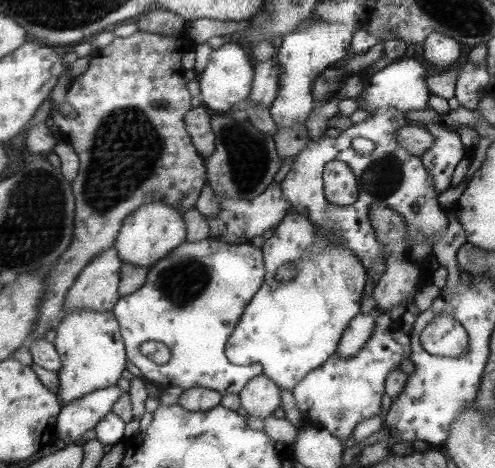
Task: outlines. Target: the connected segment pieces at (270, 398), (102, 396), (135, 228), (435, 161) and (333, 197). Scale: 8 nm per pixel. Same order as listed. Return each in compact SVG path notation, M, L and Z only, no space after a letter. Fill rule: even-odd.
M265 374L254 377L253 381L239 392L240 404L247 412L247 417L256 424L273 415L281 406L281 389Z
M110 386L63 404L54 428L55 439L69 437L76 443L85 441L98 422L112 410L116 398L122 393L124 390L120 386Z
M152 201L150 204L142 205L142 208L136 209L125 218L113 247L124 264L152 268L178 246L183 245L186 238L186 223L183 221L183 214L168 203Z
M421 122L415 124L426 127L430 134L434 134L434 146L420 157L434 178L438 194L442 194L452 185L454 169L469 152L465 151L460 135L456 131L450 131L450 127L440 122L434 122L432 126Z
M334 160L323 168L324 197L332 204L346 206L358 200L358 181L344 161Z

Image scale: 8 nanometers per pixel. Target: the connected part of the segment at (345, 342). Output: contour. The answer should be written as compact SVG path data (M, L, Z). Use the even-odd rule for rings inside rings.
M358 314L350 321L350 326L342 335L337 353L342 359L352 358L358 355L360 349L366 346L366 341L372 337L375 327L375 316Z

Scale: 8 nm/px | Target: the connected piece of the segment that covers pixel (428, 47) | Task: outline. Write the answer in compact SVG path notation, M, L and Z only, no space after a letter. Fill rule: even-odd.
M433 32L425 41L423 52L420 54L426 64L430 65L432 72L440 70L446 72L446 68L460 58L460 44L456 40Z

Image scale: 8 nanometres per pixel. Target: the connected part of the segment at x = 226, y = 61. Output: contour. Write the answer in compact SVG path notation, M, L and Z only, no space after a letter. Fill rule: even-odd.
M224 43L221 47L213 50L210 60L204 71L198 75L202 105L218 112L230 112L233 104L240 100L247 100L253 90L253 80L256 66L252 66L250 57L236 43Z

